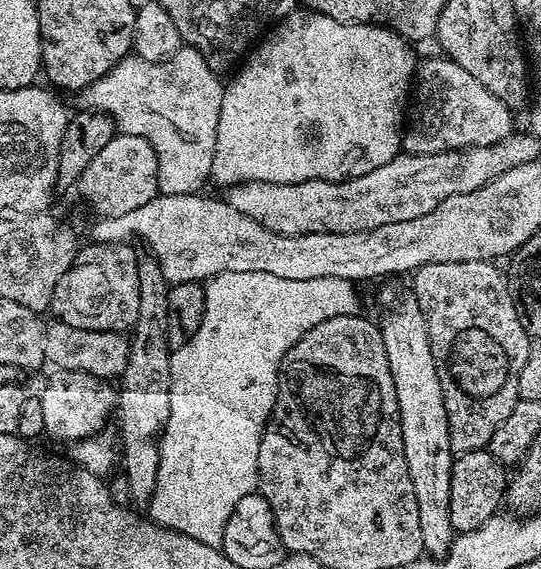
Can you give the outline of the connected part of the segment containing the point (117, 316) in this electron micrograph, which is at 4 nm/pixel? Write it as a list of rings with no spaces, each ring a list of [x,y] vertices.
[[[90,241],[87,244],[87,247],[85,244],[79,250],[68,273],[64,273],[64,277],[60,277],[60,281],[56,281],[56,293],[52,293],[50,302],[53,318],[64,325],[76,325],[76,329],[129,332],[140,313],[139,256],[134,255],[133,249],[126,243],[99,245]]]

